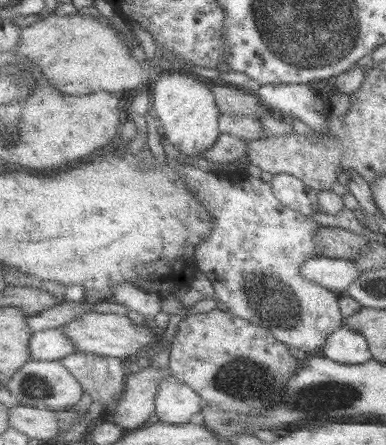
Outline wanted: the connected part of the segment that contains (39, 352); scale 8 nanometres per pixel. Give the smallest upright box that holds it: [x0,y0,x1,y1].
[32,328,77,361]

